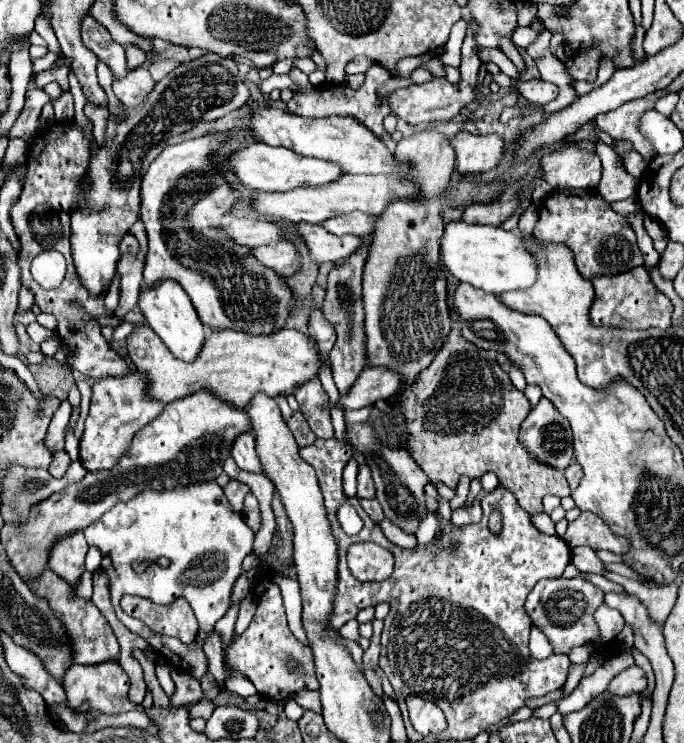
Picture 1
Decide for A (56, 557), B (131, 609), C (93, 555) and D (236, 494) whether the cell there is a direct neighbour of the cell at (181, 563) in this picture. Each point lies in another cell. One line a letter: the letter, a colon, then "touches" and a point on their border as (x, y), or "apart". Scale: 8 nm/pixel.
A: touches (85, 538)
B: touches (161, 604)
C: touches (100, 552)
D: touches (229, 502)

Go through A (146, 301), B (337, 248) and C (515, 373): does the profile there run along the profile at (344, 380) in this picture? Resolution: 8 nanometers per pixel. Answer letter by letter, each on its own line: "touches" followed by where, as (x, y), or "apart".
A: apart
B: touches (349, 256)
C: apart

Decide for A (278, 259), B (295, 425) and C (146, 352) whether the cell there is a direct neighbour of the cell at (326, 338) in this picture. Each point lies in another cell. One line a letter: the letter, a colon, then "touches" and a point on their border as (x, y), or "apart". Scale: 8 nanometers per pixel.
A: apart
B: apart
C: touches (316, 344)

